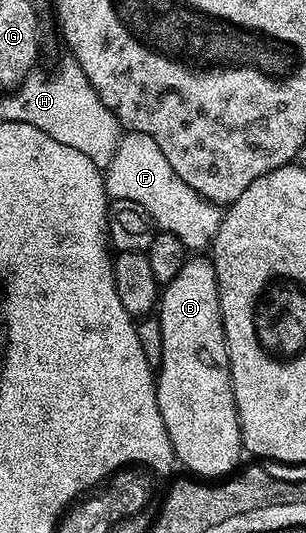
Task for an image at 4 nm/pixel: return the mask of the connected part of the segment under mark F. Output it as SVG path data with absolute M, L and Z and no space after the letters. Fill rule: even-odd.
M133 130L120 137L117 152L113 152L113 160L105 167L105 181L108 199L134 200L141 204L141 208L145 208L145 212L149 212L149 216L155 221L156 227L164 234L177 236L177 240L181 240L181 244L185 244L188 251L206 251L214 242L219 226L223 223L224 211L193 192L193 188L189 188L189 184L185 184L185 180L181 180L181 176L173 172L173 164L169 164L169 160L165 160L165 152L157 148L157 140L153 140L153 136L145 136L145 132Z

